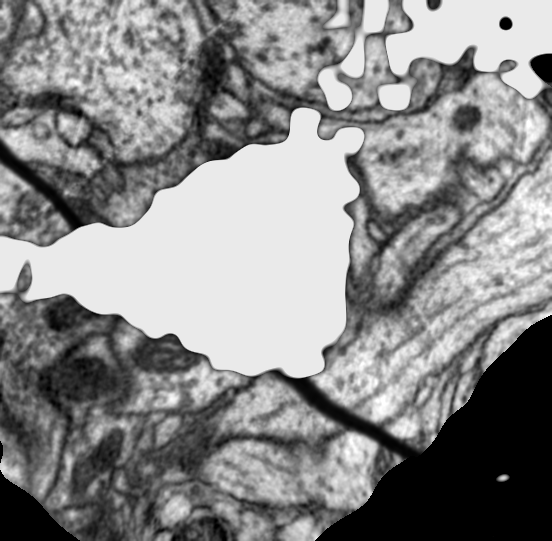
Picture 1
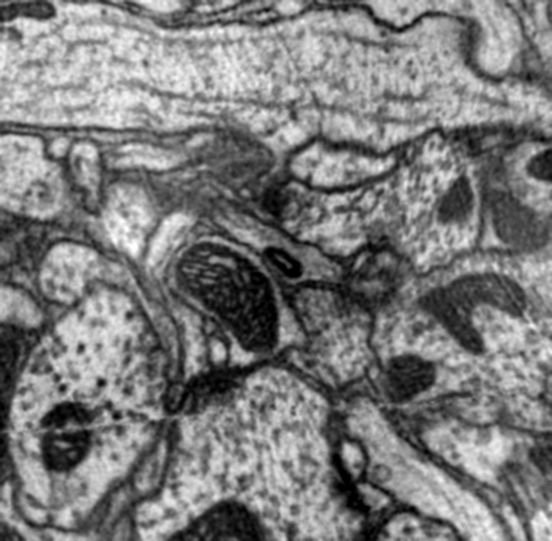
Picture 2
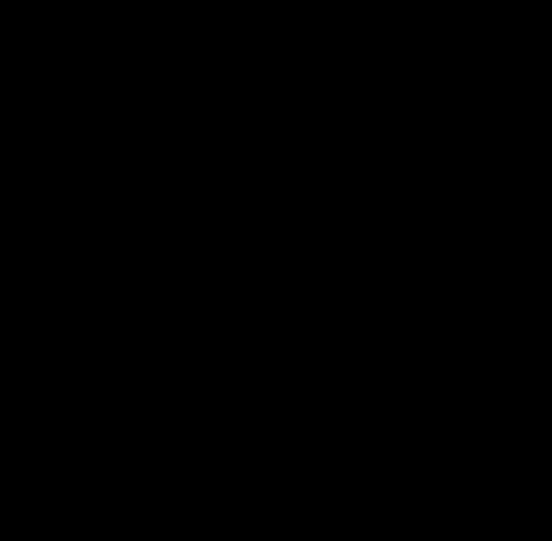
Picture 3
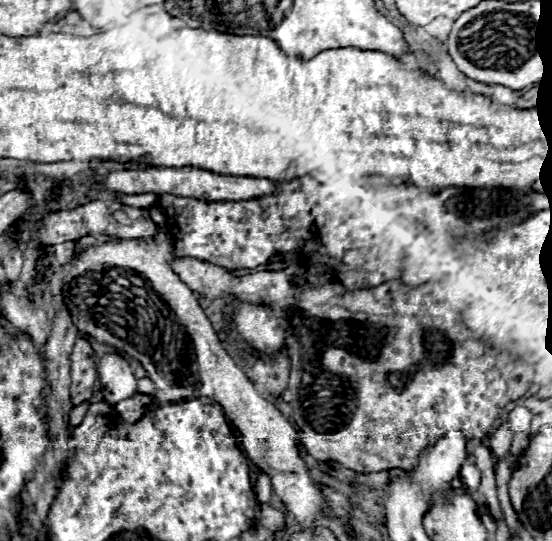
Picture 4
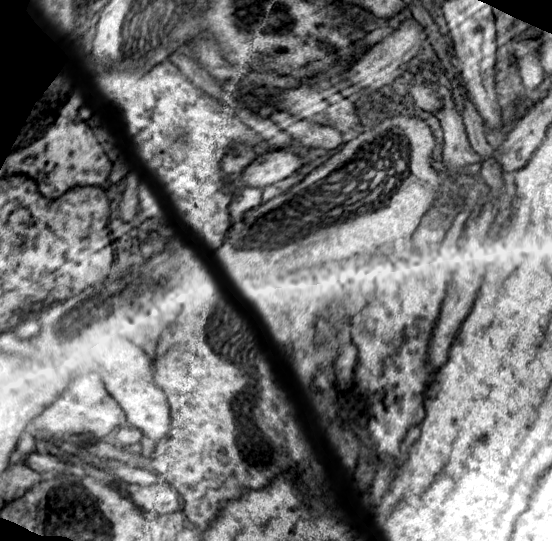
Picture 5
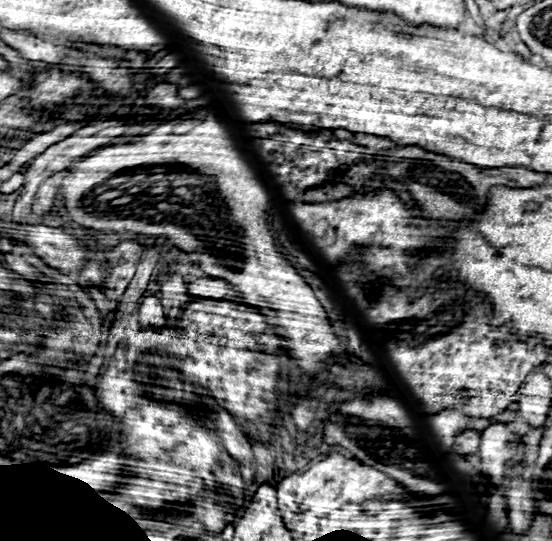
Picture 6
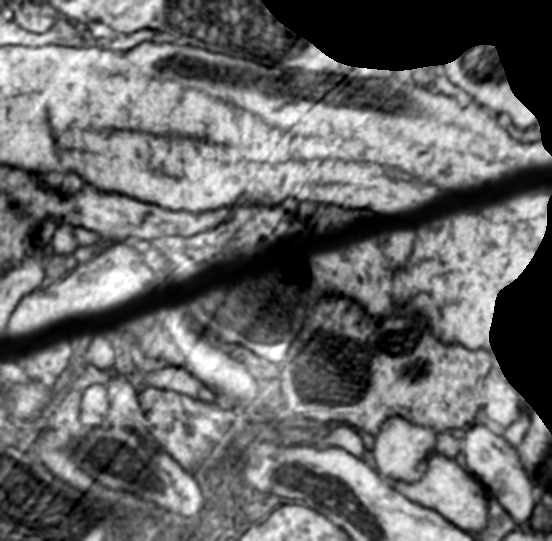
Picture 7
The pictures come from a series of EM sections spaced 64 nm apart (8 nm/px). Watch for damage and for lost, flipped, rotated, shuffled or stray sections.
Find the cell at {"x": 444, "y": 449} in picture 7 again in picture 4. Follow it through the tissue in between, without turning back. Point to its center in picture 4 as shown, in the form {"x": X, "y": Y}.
{"x": 470, "y": 475}

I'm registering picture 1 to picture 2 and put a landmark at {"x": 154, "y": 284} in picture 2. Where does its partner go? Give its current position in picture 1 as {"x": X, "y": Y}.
{"x": 333, "y": 122}

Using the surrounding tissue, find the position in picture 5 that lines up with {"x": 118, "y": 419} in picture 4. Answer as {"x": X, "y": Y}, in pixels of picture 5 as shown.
{"x": 234, "y": 157}

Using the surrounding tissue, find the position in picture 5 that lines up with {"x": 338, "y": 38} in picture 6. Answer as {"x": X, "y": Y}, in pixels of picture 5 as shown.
{"x": 524, "y": 448}

